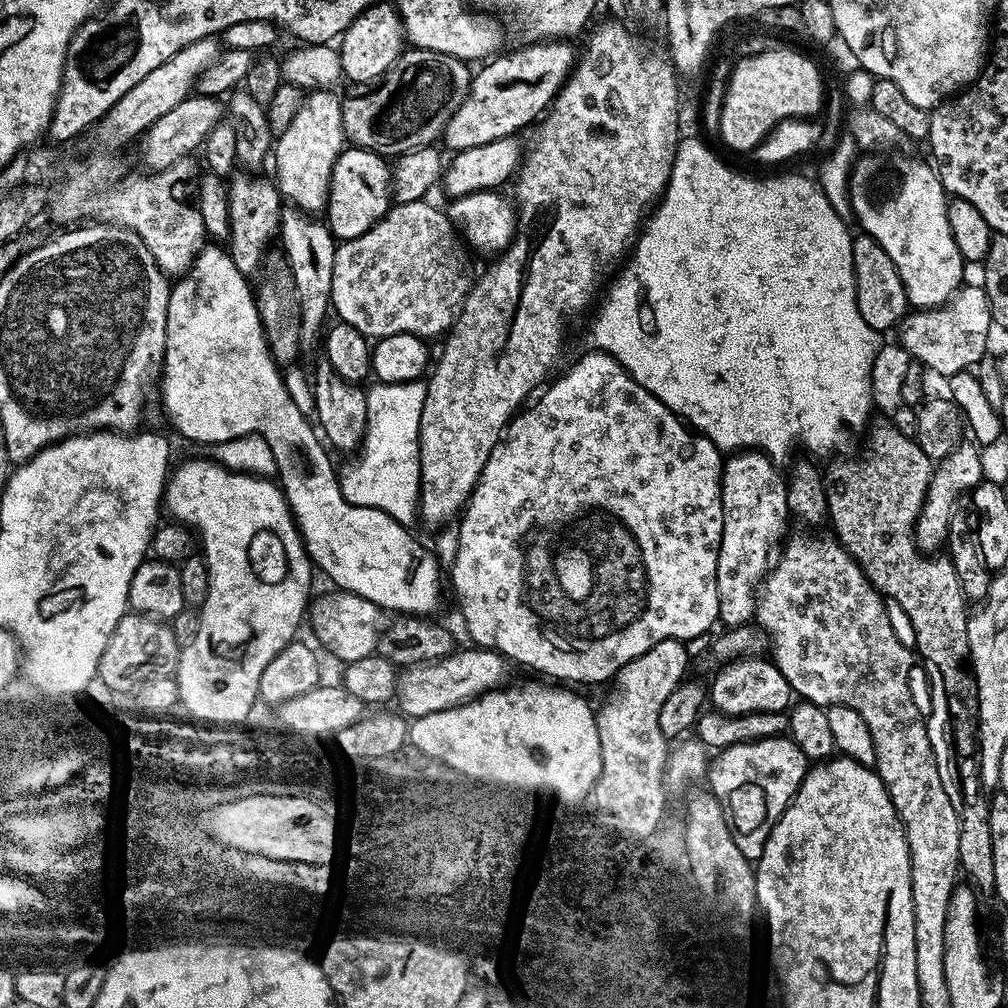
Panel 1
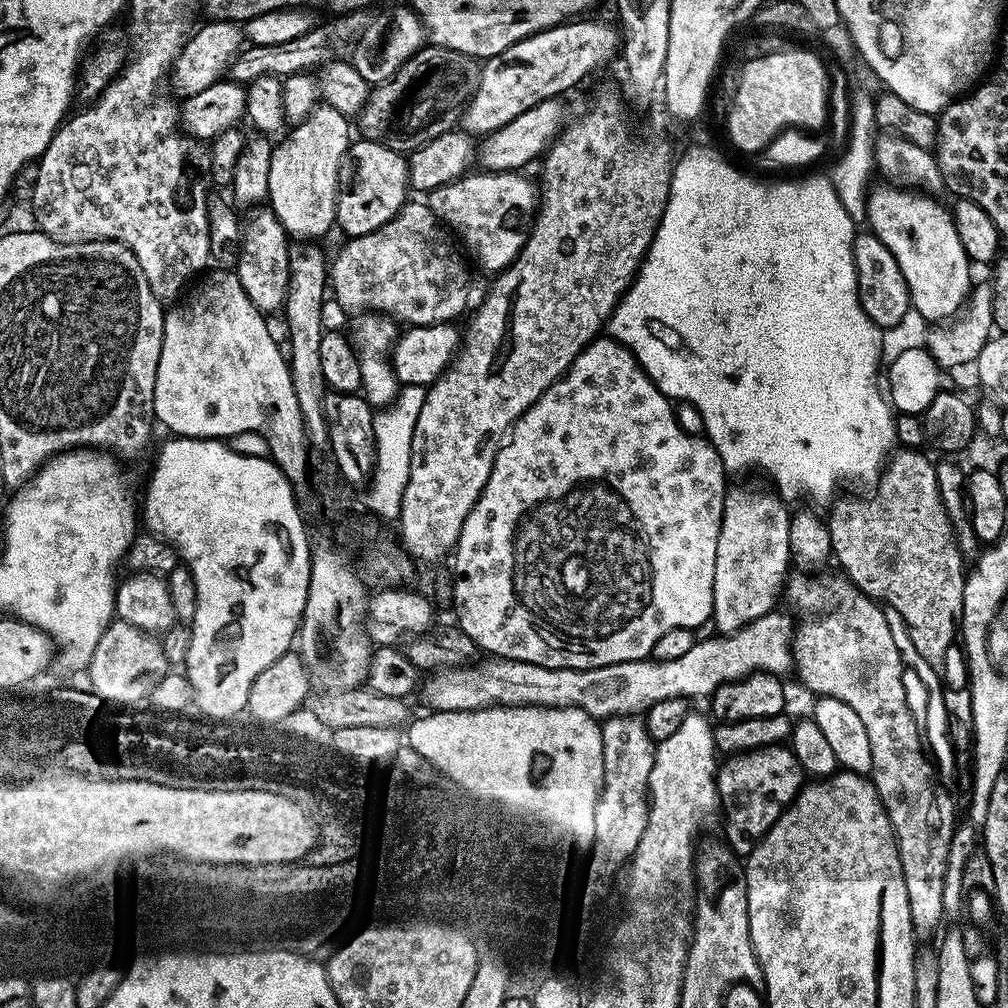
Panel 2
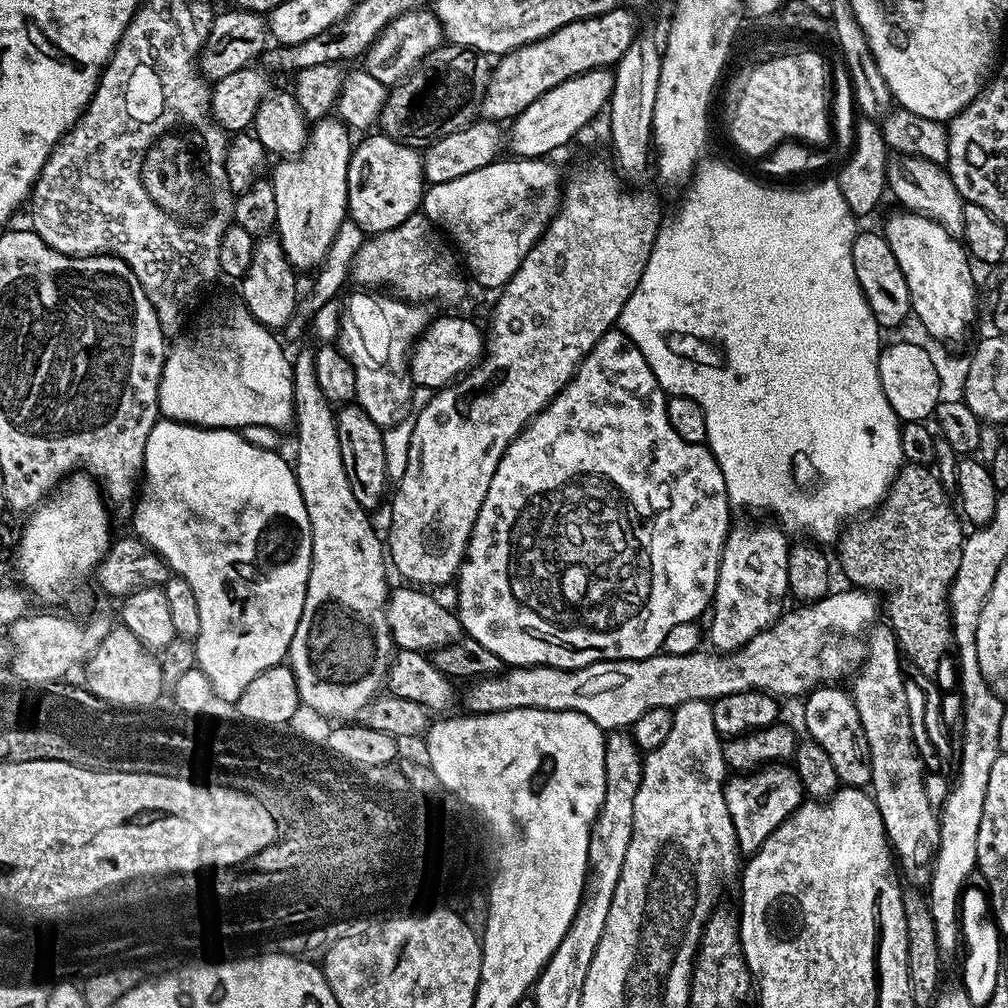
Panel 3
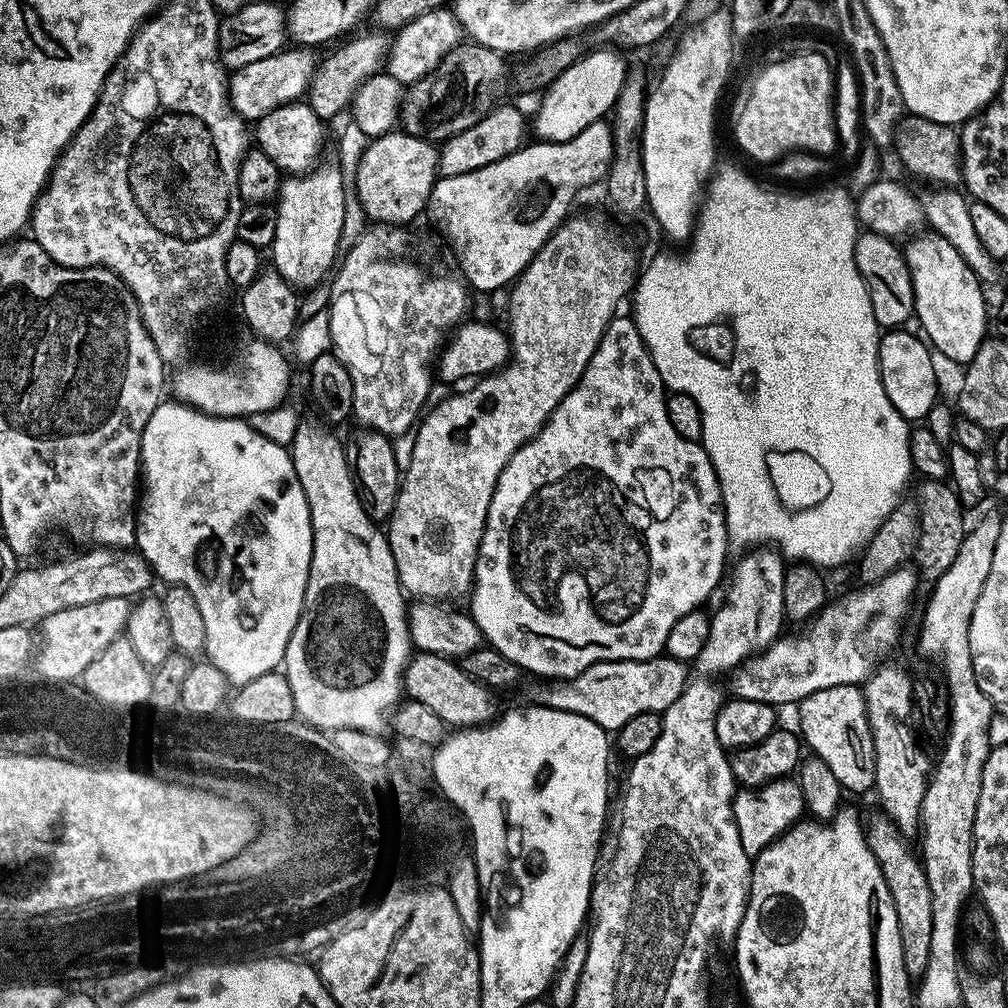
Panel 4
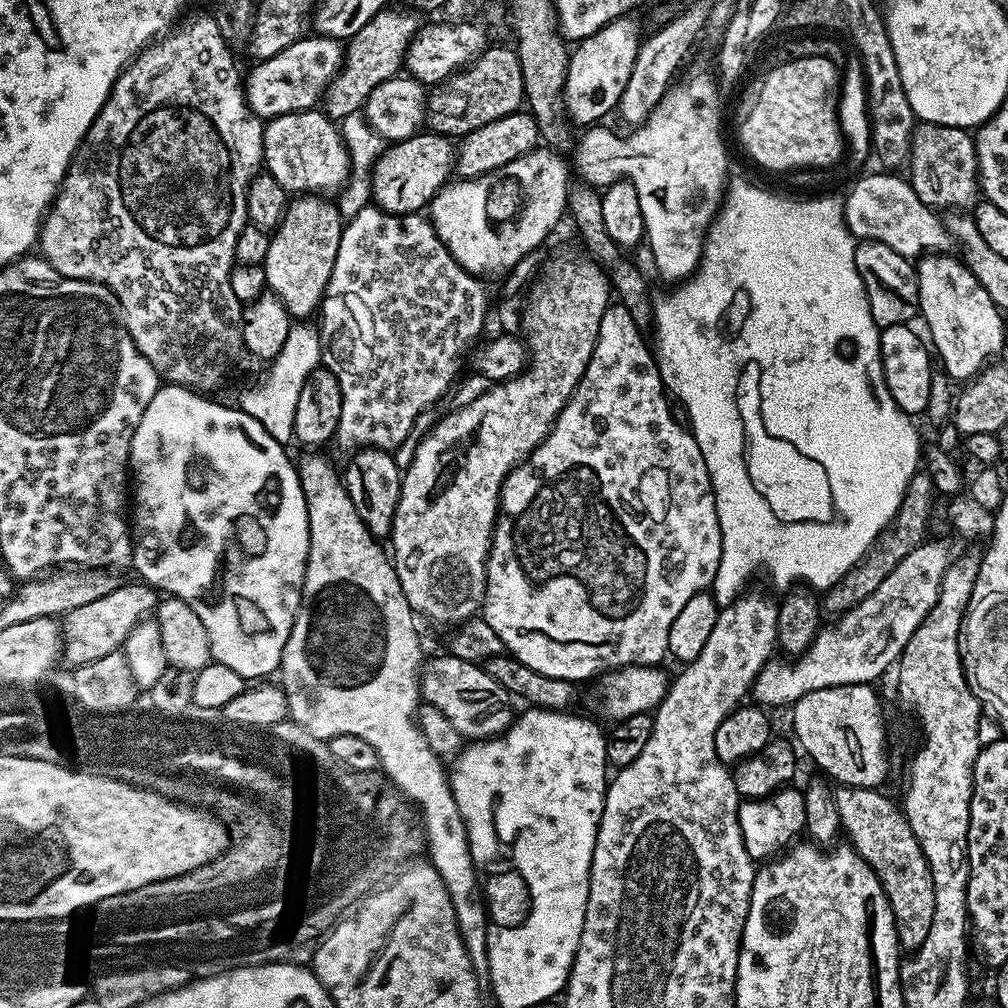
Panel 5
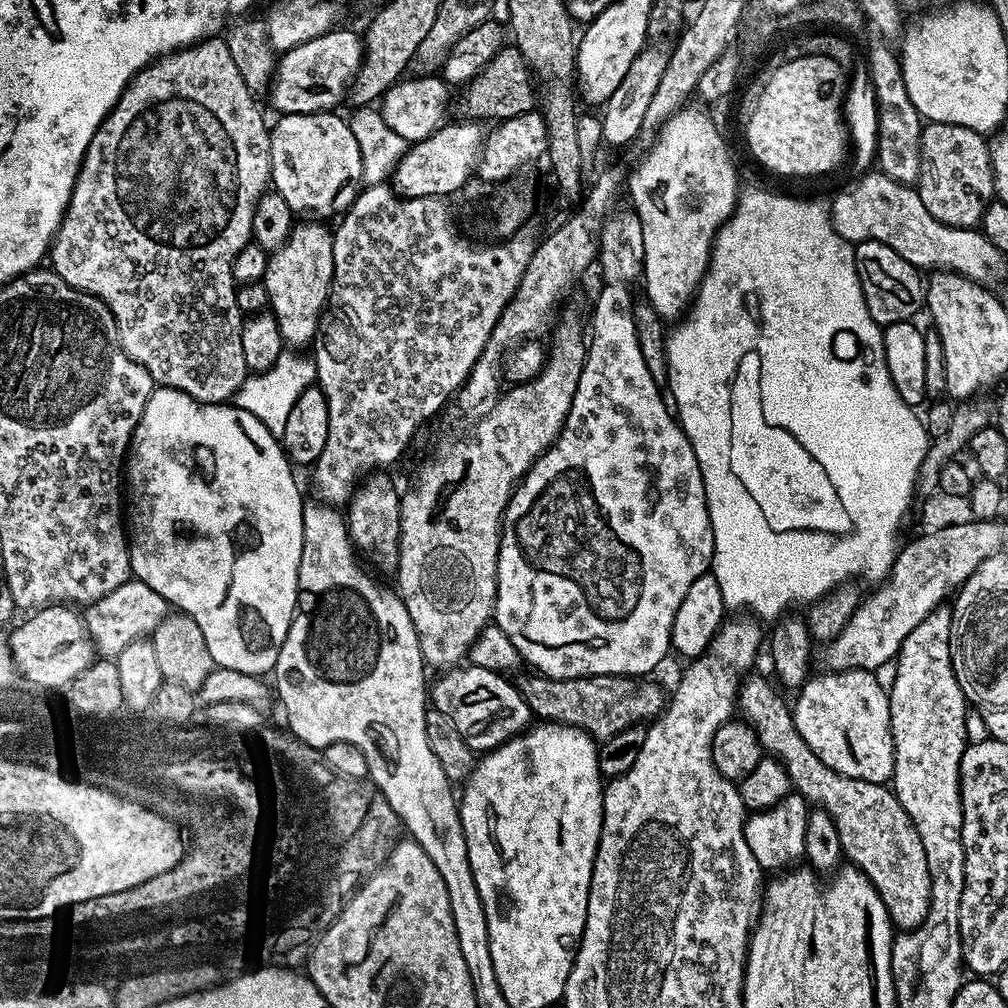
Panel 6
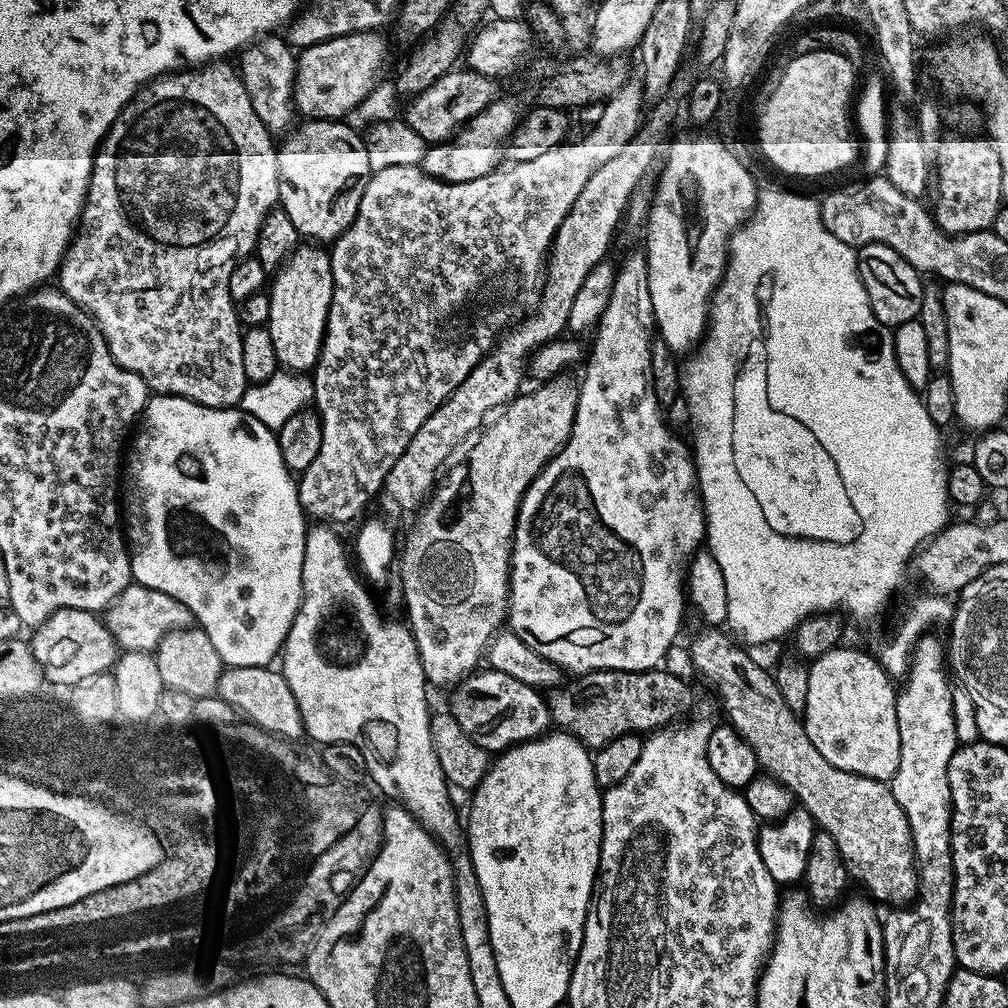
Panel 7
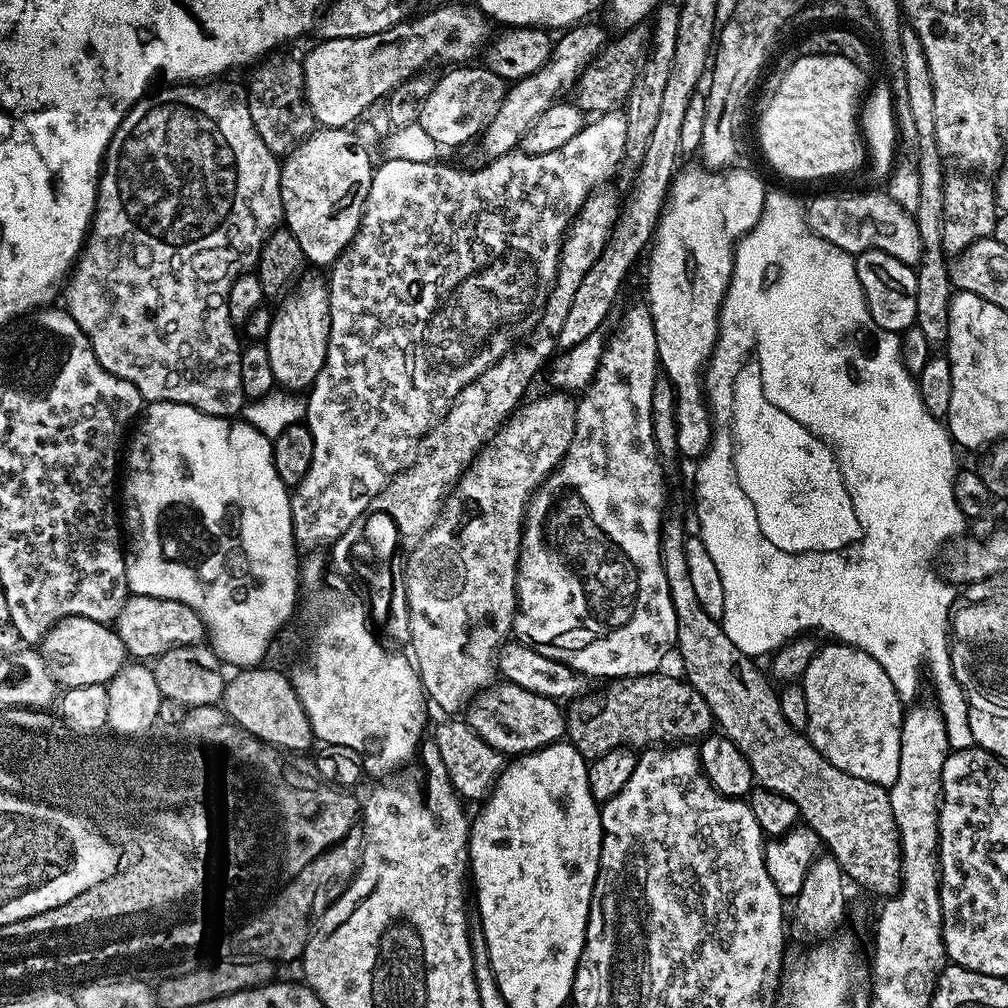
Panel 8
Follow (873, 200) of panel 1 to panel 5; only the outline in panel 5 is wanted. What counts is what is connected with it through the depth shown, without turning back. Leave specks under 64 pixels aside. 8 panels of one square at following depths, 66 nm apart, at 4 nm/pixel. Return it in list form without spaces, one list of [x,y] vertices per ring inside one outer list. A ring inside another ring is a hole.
[[[928,254],[915,265],[915,270],[920,295],[919,315],[928,323],[935,355],[944,359],[942,368],[953,381],[971,381],[996,358],[991,356],[998,355],[1004,348],[1001,310],[963,259],[955,260],[952,254]]]

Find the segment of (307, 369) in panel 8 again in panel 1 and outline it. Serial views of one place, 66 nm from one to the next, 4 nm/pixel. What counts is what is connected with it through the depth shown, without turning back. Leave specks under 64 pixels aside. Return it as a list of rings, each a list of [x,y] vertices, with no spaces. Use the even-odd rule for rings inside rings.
[[[332,90],[309,91],[301,99],[290,126],[286,126],[286,130],[274,140],[274,183],[281,197],[305,214],[320,214],[325,211],[332,167],[346,147],[342,130],[341,97],[335,96],[336,94]]]

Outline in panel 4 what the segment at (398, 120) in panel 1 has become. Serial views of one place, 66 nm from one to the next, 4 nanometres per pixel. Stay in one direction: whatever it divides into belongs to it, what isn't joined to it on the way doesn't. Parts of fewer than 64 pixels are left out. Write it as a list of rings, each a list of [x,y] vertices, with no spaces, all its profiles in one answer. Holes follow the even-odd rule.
[[[468,42],[453,49],[433,72],[420,81],[407,85],[404,101],[400,103],[399,127],[409,136],[433,142],[443,142],[454,134],[462,134],[462,130],[470,130],[470,126],[474,126],[474,122],[478,122],[487,112],[497,107],[501,99],[500,91],[508,80],[508,68],[504,65],[504,60],[505,57],[501,53],[481,44]]]

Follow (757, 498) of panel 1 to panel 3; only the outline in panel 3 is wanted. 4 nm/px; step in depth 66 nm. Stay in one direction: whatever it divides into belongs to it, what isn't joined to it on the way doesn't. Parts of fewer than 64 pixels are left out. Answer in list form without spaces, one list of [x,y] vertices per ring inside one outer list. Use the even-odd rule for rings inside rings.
[[[740,524],[729,531],[728,540],[724,543],[724,553],[720,559],[716,594],[712,597],[710,605],[712,625],[706,628],[707,639],[708,636],[712,639],[711,647],[717,653],[739,651],[759,632],[771,627],[785,611],[784,599],[787,601],[790,596],[788,591],[790,540],[783,527],[772,524]]]

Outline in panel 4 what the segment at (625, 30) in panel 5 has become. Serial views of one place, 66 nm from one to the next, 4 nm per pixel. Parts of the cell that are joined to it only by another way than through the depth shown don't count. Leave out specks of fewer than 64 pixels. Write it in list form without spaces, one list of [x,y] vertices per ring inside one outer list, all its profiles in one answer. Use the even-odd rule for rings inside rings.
[[[600,46],[595,49],[589,56],[583,55],[574,61],[569,68],[560,73],[558,77],[551,81],[550,89],[540,102],[540,109],[536,112],[536,132],[541,141],[549,144],[561,144],[570,138],[574,138],[578,134],[582,134],[582,130],[586,130],[586,126],[590,126],[594,122],[605,119],[615,109],[616,100],[620,96],[620,91],[624,85],[624,80],[628,77],[629,65],[624,65],[624,60],[619,51],[613,50],[608,46]]]

